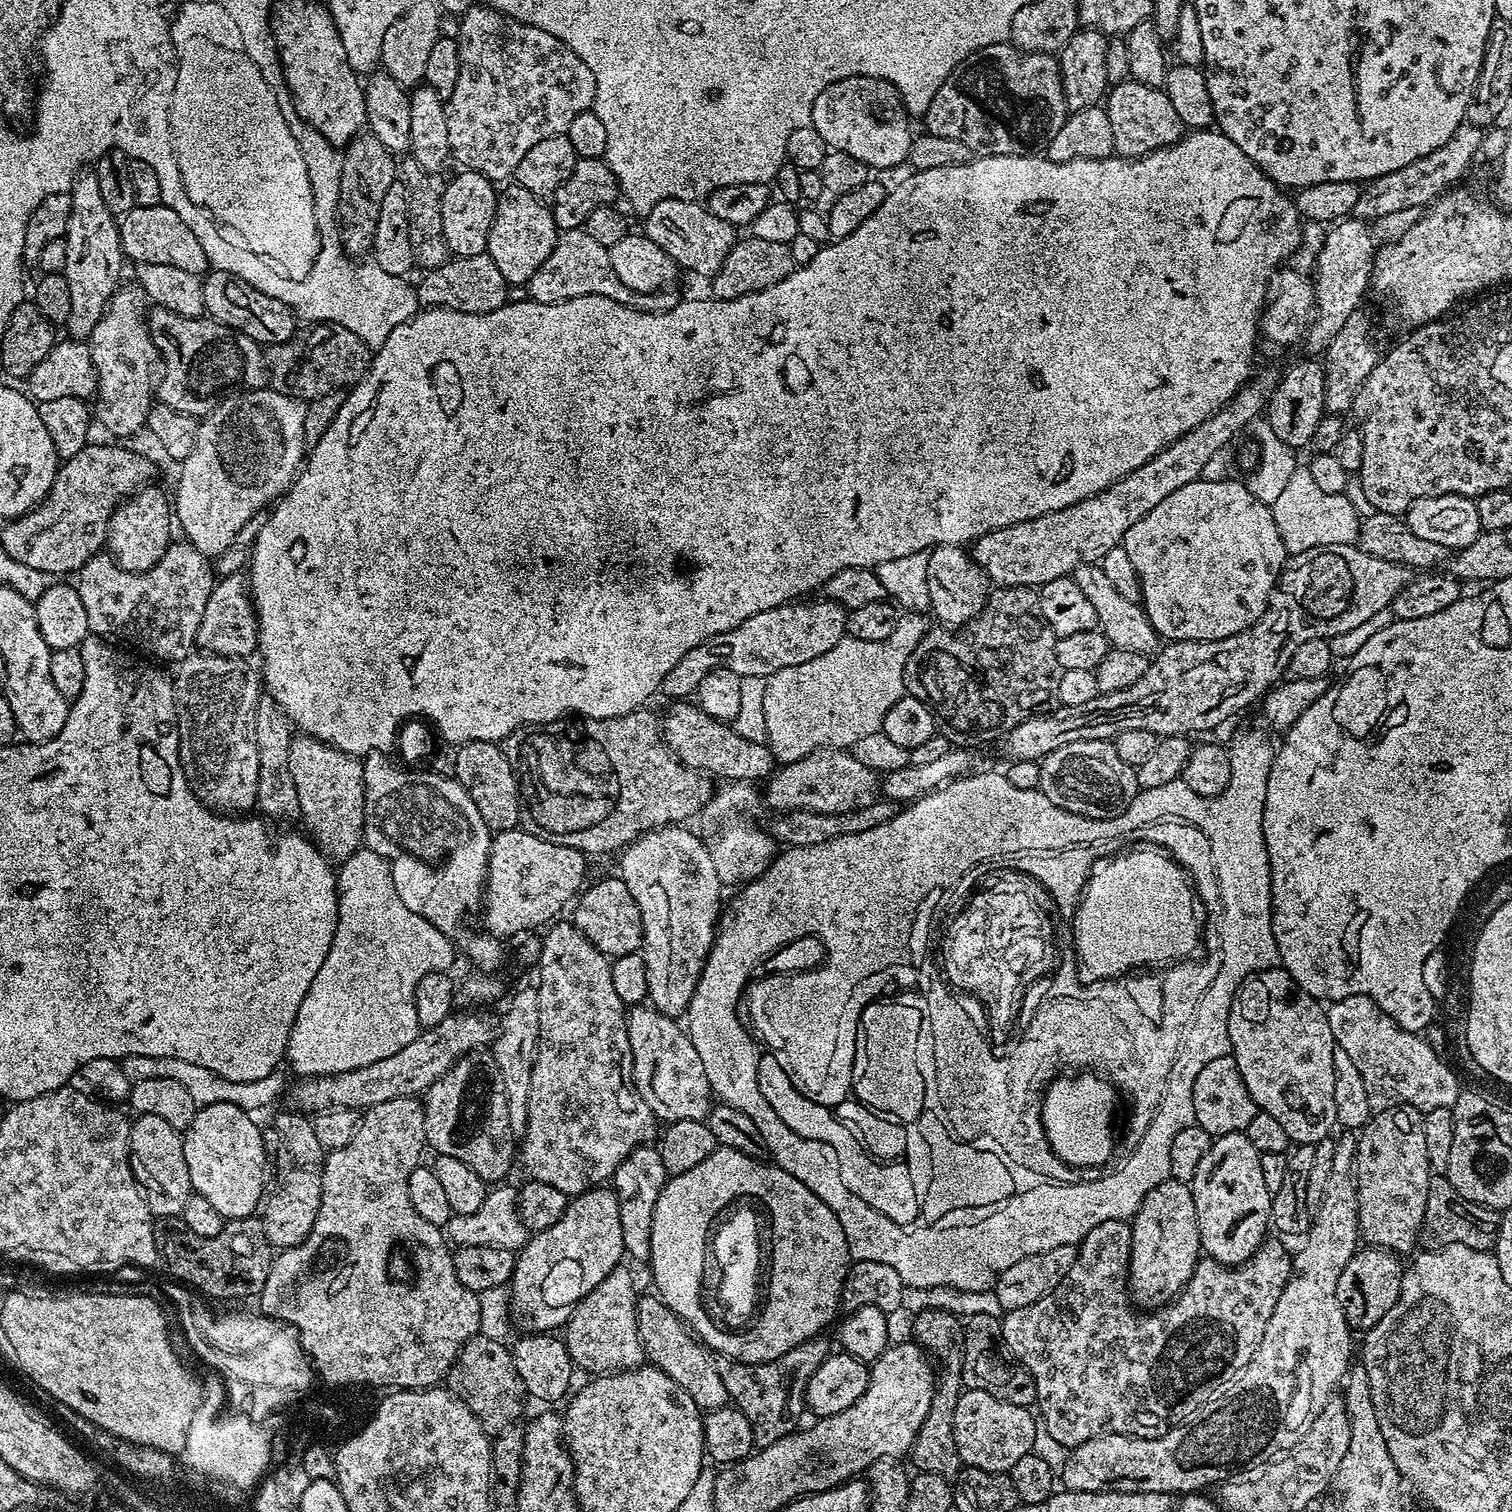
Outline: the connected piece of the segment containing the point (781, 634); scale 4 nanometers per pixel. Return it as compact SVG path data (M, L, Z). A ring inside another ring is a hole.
M819 599L814 604L793 602L774 606L774 610L762 610L746 618L742 626L714 634L711 640L694 646L670 669L670 674L666 674L663 695L672 696L668 698L695 697L698 682L716 668L725 668L741 677L767 678L778 670L786 670L786 666L802 666L802 662L810 662L810 658L834 650L846 635L848 612L838 602Z

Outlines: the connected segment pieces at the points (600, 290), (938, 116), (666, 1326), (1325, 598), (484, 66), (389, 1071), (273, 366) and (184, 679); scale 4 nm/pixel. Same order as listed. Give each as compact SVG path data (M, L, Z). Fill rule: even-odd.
M569 228L561 231L556 237L554 250L550 250L550 258L546 258L546 262L542 262L542 266L538 266L534 278L530 278L526 285L527 295L540 304L561 304L563 300L573 300L583 296L605 296L639 312L665 312L678 306L682 296L681 293L676 293L676 290L672 286L665 286L658 292L630 290L630 286L626 286L626 282L622 282L622 278L618 278L618 274L614 274L614 266L610 266L608 249L598 246L598 242L594 242L594 238L590 238L590 234L586 234L583 228Z
M1011 42L991 44L982 54L967 56L938 86L934 102L924 111L927 135L966 142L976 156L1030 156L1045 151L1069 114L1062 90L1059 59L1050 52L1022 52Z
M641 1295L636 1302L638 1318L638 1334L644 1347L647 1363L651 1367L662 1370L674 1383L682 1386L690 1394L696 1407L711 1410L725 1407L729 1403L728 1387L718 1378L718 1370L714 1370L714 1362L709 1349L689 1329L684 1321L676 1315L660 1299L659 1295Z
M1355 543L1318 546L1317 548L1307 548L1301 552L1291 553L1288 559L1285 560L1284 569L1280 571L1280 576L1276 580L1276 588L1272 591L1272 596L1268 600L1268 609L1264 611L1262 618L1258 618L1258 622L1254 622L1246 630L1242 630L1230 638L1222 638L1221 640L1173 640L1165 643L1160 651L1151 657L1146 674L1142 674L1142 678L1138 678L1138 682L1134 682L1134 686L1126 686L1126 690L1114 690L1113 692L1103 693L1096 696L1094 702L1085 702L1082 706L1074 706L1073 708L1057 707L1053 711L1044 713L1043 716L1031 716L1026 722L1012 724L1009 727L1008 737L1004 740L1004 748L1009 752L1009 757L1012 760L1041 761L1054 750L1058 750L1058 746L1070 746L1070 742L1086 742L1087 740L1112 740L1126 730L1150 730L1158 738L1166 736L1191 737L1193 735L1192 732L1208 732L1211 728L1216 728L1219 724L1226 723L1235 712L1240 712L1243 708L1250 707L1255 700L1257 703L1264 693L1281 679L1280 668L1281 672L1287 669L1294 650L1298 650L1298 646L1302 646L1302 642L1310 642L1310 638L1322 638L1323 640L1331 641L1333 639L1332 636L1344 636L1347 632L1352 632L1355 628L1360 628L1363 624L1370 623L1379 612L1387 613L1391 609L1398 593L1413 578L1413 569L1407 568L1404 564L1395 564L1394 562L1386 562L1382 558L1374 558L1374 554L1366 554Z
M473 6L467 8L459 17L459 20L460 73L458 74L458 82L454 85L454 90L446 98L446 126L450 133L450 156L453 161L457 160L460 166L463 166L467 171L482 174L493 182L504 182L515 173L518 162L522 162L523 156L536 143L542 142L542 138L565 135L570 122L574 122L574 117L589 111L595 105L596 83L594 82L594 74L590 74L590 66L586 66L586 62L582 62L582 58L578 58L578 54L574 54L574 50L570 50L570 46L566 46L558 38L554 38L554 34L550 34L546 30L538 30L538 26L518 22L514 17L508 16L505 12L500 12L496 8Z
M460 1010L453 1011L451 1016L448 1016L442 1022L438 1022L438 1026L433 1028L425 1028L421 1030L418 1035L414 1038L414 1042L410 1042L410 1046L402 1046L402 1050L398 1050L398 1054L390 1054L390 1058L382 1058L378 1062L370 1062L370 1066L358 1066L358 1070L346 1070L342 1074L330 1074L329 1076L305 1076L303 1078L297 1079L296 1085L289 1087L286 1092L287 1099L292 1099L291 1107L297 1112L302 1112L305 1114L315 1114L318 1112L329 1112L331 1108L350 1108L353 1110L367 1110L378 1106L378 1102L390 1102L394 1098L406 1098L407 1096L419 1097L421 1094L428 1091L428 1088L434 1082L438 1082L447 1074L448 1071L457 1064L462 1057L468 1055L470 1052L475 1052L477 1050L483 1049L485 1046L491 1045L494 1039L494 1020L491 1020L488 1016L479 1016L479 1011L468 1010L472 1012L460 1012Z
M320 322L309 328L311 329L304 334L303 332L299 333L284 344L267 345L264 352L264 362L268 365L268 380L271 387L288 397L305 402L312 401L320 394L326 394L332 390L354 386L368 372L374 355L362 338L358 334L354 334L352 330L346 329L346 326L339 326L338 323Z
M200 650L179 661L180 669L174 672L182 770L193 794L217 814L248 814L256 808L258 742L254 738L254 714L262 695L262 676L248 663L238 656L219 656Z

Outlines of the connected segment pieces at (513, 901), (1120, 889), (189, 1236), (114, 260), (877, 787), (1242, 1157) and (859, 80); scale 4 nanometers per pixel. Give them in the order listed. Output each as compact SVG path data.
M517 826L492 837L482 917L483 927L497 938L519 937L536 930L539 924L555 921L559 917L556 915L577 899L586 884L584 871L589 861L585 853L545 840L535 831L523 832L522 829Z
M1136 848L1128 856L1116 856L1116 860L1104 860L1104 864L1092 864L1092 888L1084 896L1084 908L1072 919L1077 924L1102 924L1102 930L1094 930L1094 936L1086 940L1083 973L1086 980L1103 976L1111 981L1122 976L1130 968L1144 966L1142 952L1160 954L1158 960L1169 957L1191 957L1198 946L1202 909L1196 900L1196 890L1181 875L1184 867L1166 852L1152 852L1152 848Z
M259 1215L244 1216L241 1220L230 1220L225 1223L222 1234L214 1234L214 1238L201 1238L194 1230L187 1228L176 1218L160 1218L155 1221L156 1246L159 1259L173 1272L179 1283L216 1300L244 1300L247 1296L259 1297L266 1286L266 1278L270 1274L270 1266L274 1259L274 1249L266 1238L263 1219Z
M77 175L73 179L70 195L72 213L68 231L63 235L66 242L66 266L63 273L66 283L70 285L70 318L66 331L69 337L87 338L92 335L94 326L98 326L104 309L118 290L121 283L120 271L126 265L126 257L120 249L120 226L117 217L106 208L96 175Z
M819 748L801 759L781 765L773 773L773 781L784 782L770 804L776 812L802 809L814 813L844 813L853 808L872 805L882 788L881 775L854 758L851 751Z
M1244 1132L1215 1137L1210 1150L1206 1150L1206 1158L1202 1158L1202 1163L1198 1165L1198 1174L1194 1174L1190 1181L1194 1210L1198 1214L1200 1247L1209 1260L1231 1265L1246 1262L1269 1235L1272 1192L1266 1190L1266 1182L1262 1178L1260 1154L1258 1150L1254 1150L1254 1145Z
M855 76L842 78L842 82L834 82L818 94L811 125L822 134L831 151L850 154L850 158L858 158L858 162L876 170L896 168L908 160L914 139L914 131L908 123L910 117L904 110L904 101L890 82Z

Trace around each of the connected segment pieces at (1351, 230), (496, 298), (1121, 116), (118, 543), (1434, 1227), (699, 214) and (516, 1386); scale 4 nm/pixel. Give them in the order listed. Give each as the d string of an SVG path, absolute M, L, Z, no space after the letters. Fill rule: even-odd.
M1345 218L1329 227L1321 253L1318 254L1315 287L1314 319L1306 332L1309 353L1320 354L1346 323L1346 318L1361 307L1364 291L1372 282L1372 261L1376 259L1378 240L1372 237L1367 223L1355 218ZM1317 352L1317 353L1316 353Z
M487 252L449 258L442 266L429 268L423 275L420 284L415 285L416 297L420 299L421 305L430 308L453 308L459 312L493 312L504 307L510 300L510 295L508 296L510 286L506 282L506 278L502 278L502 270L498 270L498 266L494 266L494 258L490 258Z
M1134 79L1113 84L1106 93L1106 107L1110 118L1110 131L1114 134L1115 155L1125 158L1144 156L1159 148L1165 148L1180 141L1186 126L1174 111L1163 88L1151 88Z
M145 486L138 494L133 494L117 504L108 523L107 551L120 568L127 572L150 570L166 554L174 535L170 530L170 520L174 515L170 496L157 486Z
M1433 1175L1428 1181L1426 1214L1420 1227L1419 1247L1425 1252L1433 1252L1451 1244L1470 1246L1479 1252L1495 1249L1500 1218L1501 1213L1497 1209L1475 1204L1458 1195L1454 1186L1450 1186L1447 1175Z
M663 200L654 206L654 210L647 212L643 220L643 235L648 236L654 246L662 246L683 271L685 268L705 278L716 275L738 239L737 225L722 222L722 218L710 214L707 206L694 200Z
M479 1334L470 1337L462 1346L446 1377L446 1387L460 1400L467 1402L478 1422L489 1434L509 1431L524 1408L523 1400L526 1400L524 1383L516 1373L509 1345Z

